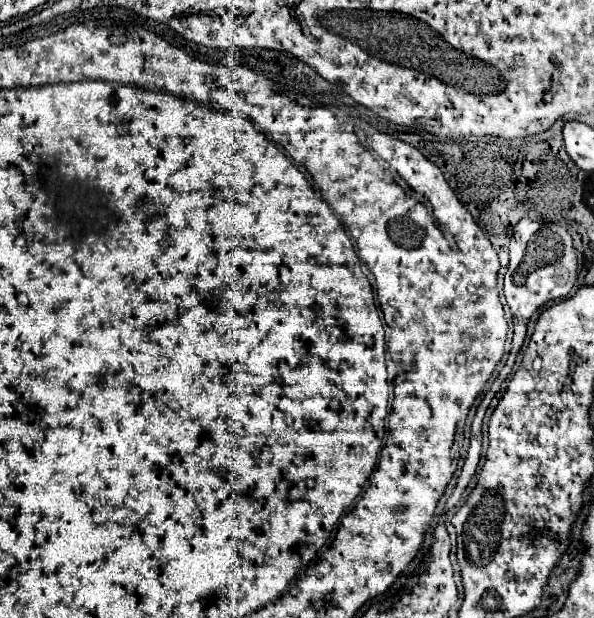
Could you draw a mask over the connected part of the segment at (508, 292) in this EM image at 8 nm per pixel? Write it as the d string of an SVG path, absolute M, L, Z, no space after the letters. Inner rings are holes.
M522 218L514 226L514 234L510 238L510 264L508 264L506 274L504 274L504 296L506 296L506 302L510 306L512 320L514 320L512 349L505 366L493 382L490 392L485 394L484 400L480 402L471 424L470 450L468 450L468 456L466 456L466 460L470 460L470 480L476 472L476 468L478 468L480 452L482 452L482 432L480 432L483 423L482 418L484 419L484 414L486 414L486 410L488 410L496 392L499 391L501 384L513 372L517 354L522 348L524 338L526 338L528 320L548 300L566 298L570 294L570 290L574 286L574 280L576 280L576 266L578 266L576 250L572 246L572 238L566 232L566 228L562 228L558 224L532 222L528 218Z

